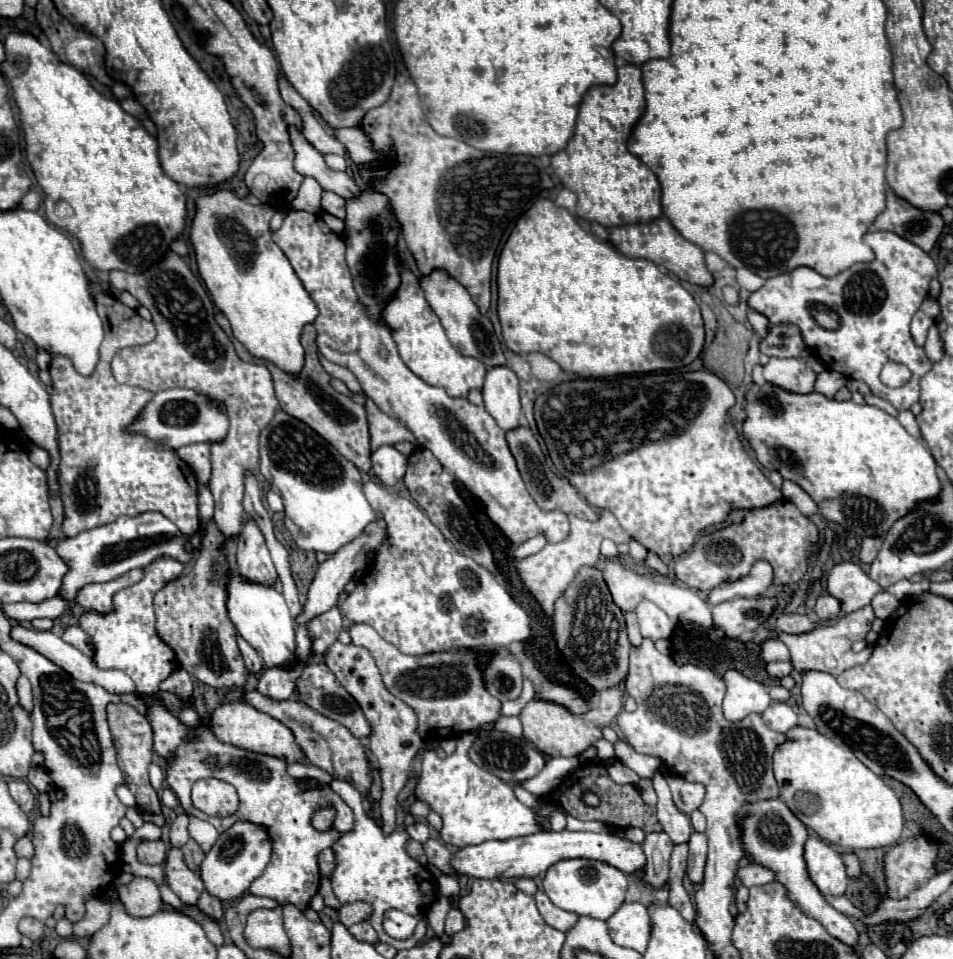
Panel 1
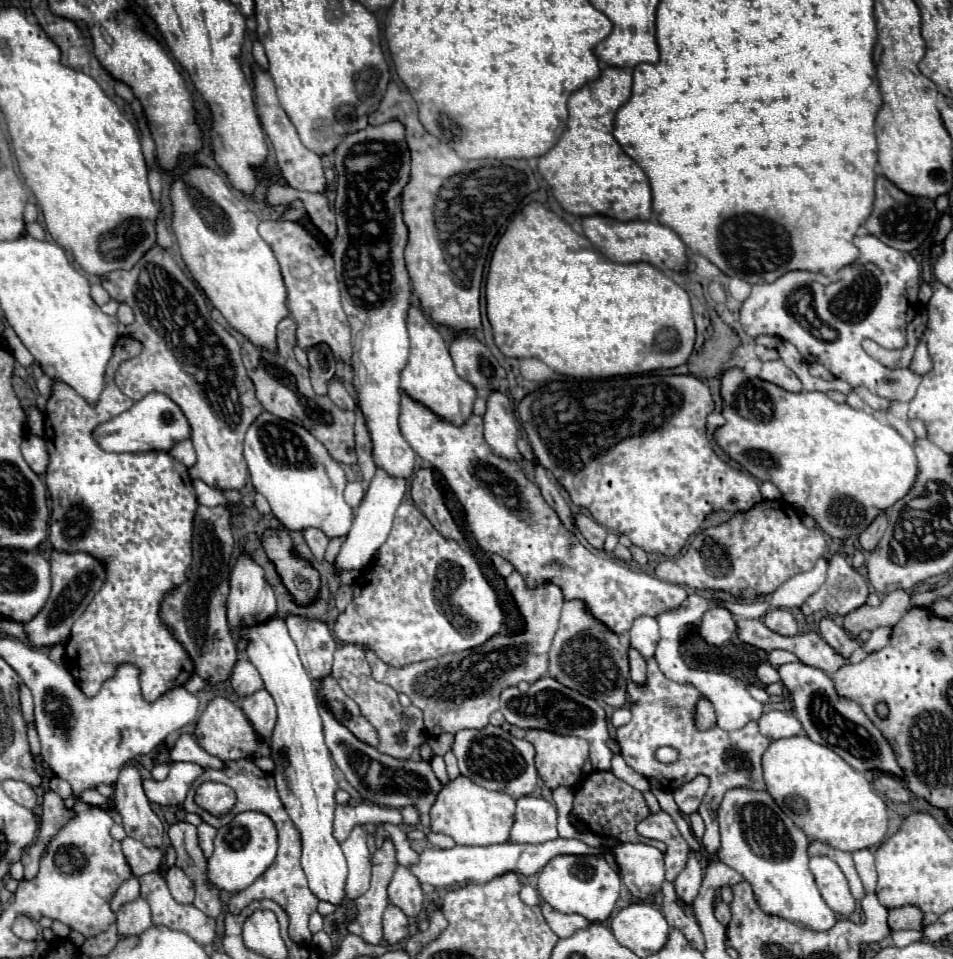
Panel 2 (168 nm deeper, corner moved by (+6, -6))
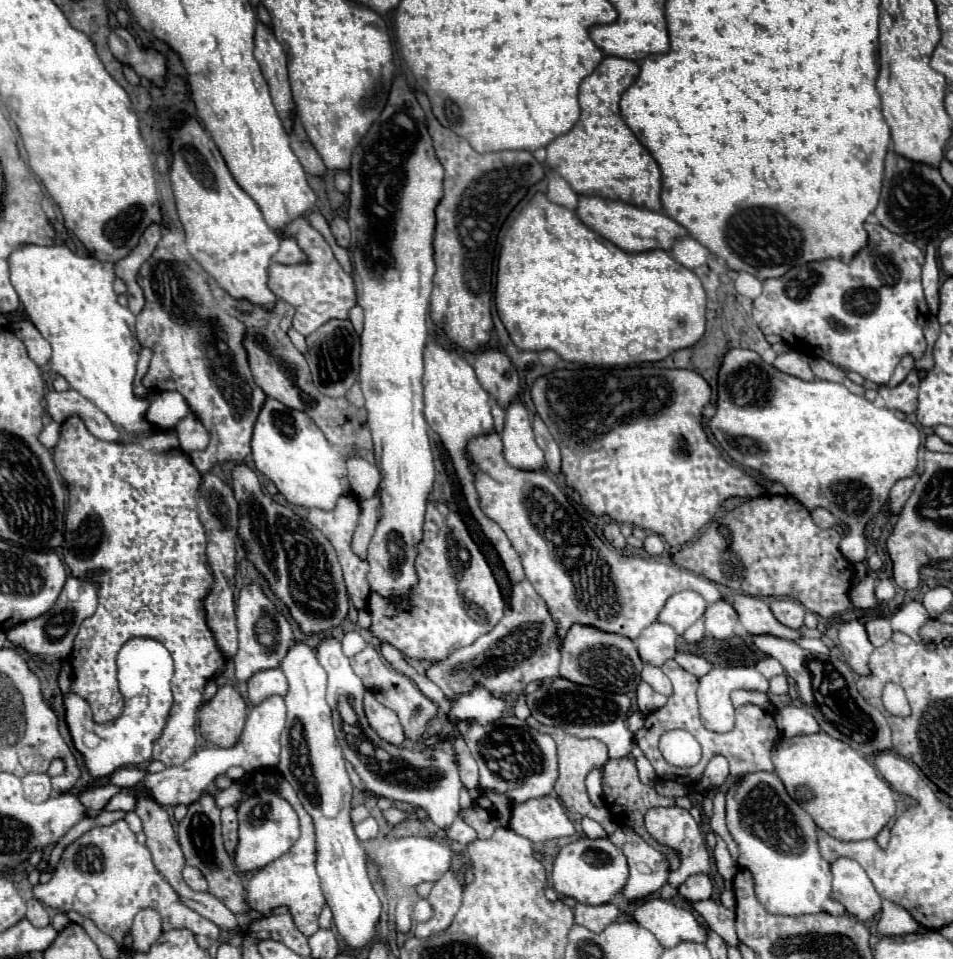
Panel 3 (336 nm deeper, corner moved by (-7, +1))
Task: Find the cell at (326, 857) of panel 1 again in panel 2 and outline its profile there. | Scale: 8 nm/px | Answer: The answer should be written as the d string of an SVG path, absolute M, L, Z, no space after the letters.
M272 615L256 625L242 625L240 637L248 643L244 649L248 661L260 671L264 687L270 691L278 707L278 721L270 739L272 761L276 763L274 779L278 795L302 835L302 869L308 877L312 893L318 899L340 905L344 901L348 867L344 853L332 835L336 807L334 791L338 785L334 779L334 761L322 735L316 685L302 667L286 623L278 615Z

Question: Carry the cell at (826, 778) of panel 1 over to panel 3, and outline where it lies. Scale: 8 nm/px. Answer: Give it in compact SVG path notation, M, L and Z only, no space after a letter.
M825 732L811 736L783 738L773 750L773 766L789 796L815 820L815 824L837 840L875 838L883 826L891 827L908 806L918 806L915 798L892 790L875 766L875 756L863 756L849 744Z

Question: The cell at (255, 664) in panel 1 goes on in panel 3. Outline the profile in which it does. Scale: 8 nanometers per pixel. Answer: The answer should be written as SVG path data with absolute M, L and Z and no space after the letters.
M277 668L277 670L263 670L261 674L255 674L249 682L247 682L247 690L249 690L249 700L251 704L261 704L265 698L269 696L285 696L289 686L287 686L287 678L285 674Z

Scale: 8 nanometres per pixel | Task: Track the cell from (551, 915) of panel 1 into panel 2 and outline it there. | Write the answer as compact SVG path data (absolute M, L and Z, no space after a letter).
M540 903L540 909L542 909L542 915L544 915L546 923L550 925L550 929L558 937L570 937L574 931L578 931L578 929L588 925L588 919L584 919L582 915L564 915L564 913L558 913L548 903Z

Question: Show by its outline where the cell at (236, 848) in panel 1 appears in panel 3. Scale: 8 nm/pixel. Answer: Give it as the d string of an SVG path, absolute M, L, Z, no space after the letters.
M265 788L263 792L257 792L255 796L249 796L247 800L239 802L237 816L239 816L239 846L237 846L235 862L243 872L263 868L269 862L277 860L299 838L297 812L285 798L279 796L277 790Z

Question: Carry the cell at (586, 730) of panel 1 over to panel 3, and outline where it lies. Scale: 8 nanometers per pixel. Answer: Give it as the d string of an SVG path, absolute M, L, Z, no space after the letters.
M529 718L527 720L529 726L533 726L535 730L543 732L543 734L549 734L555 742L557 742L557 754L559 754L559 780L555 784L555 794L557 798L563 802L565 810L567 812L577 812L581 816L587 816L587 818L593 818L595 822L599 822L607 834L613 834L617 830L617 824L615 820L611 818L609 810L603 810L603 808L597 808L591 804L589 796L587 796L587 790L585 790L585 778L587 774L593 770L593 768L599 768L607 762L607 746L601 742L601 740L595 740L595 738L587 738L587 740L579 740L579 738L573 738L571 734L565 734L563 730L557 730L555 726L543 726L539 724L535 718Z

